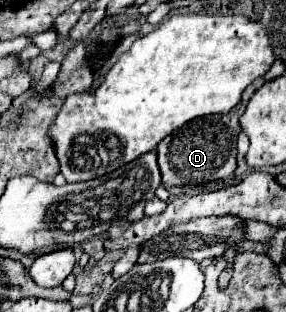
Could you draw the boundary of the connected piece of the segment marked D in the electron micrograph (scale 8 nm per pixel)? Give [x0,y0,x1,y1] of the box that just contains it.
[157,80,263,188]

